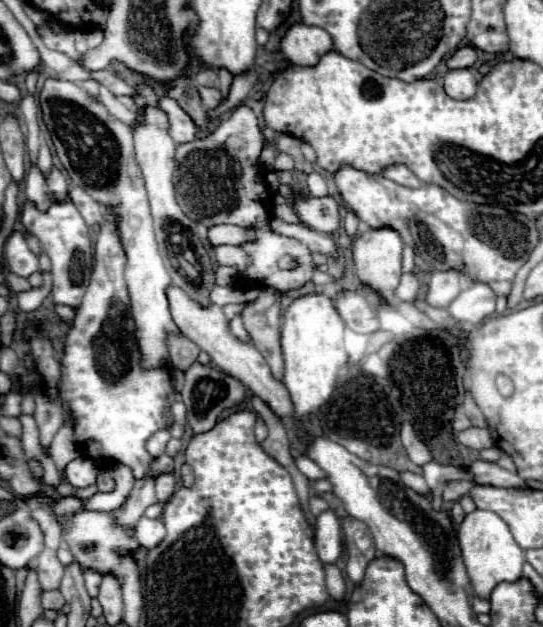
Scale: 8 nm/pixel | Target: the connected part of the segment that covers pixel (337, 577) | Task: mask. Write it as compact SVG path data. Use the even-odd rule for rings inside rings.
M326 566L326 588L328 588L328 594L334 598L334 600L344 600L344 596L346 596L346 582L344 582L344 578L342 578L342 572L338 570L338 568L334 568L334 572L332 572L332 568L330 566Z

